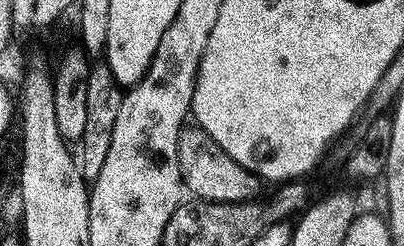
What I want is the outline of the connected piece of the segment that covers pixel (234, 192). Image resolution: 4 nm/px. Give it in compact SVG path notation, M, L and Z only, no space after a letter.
M191 126L182 131L179 144L179 162L182 185L198 201L244 204L258 201L262 197L260 195L261 189L263 189L261 179L250 173L249 170L245 170L241 165L235 164L235 160L223 152L214 141L211 141L201 127Z

